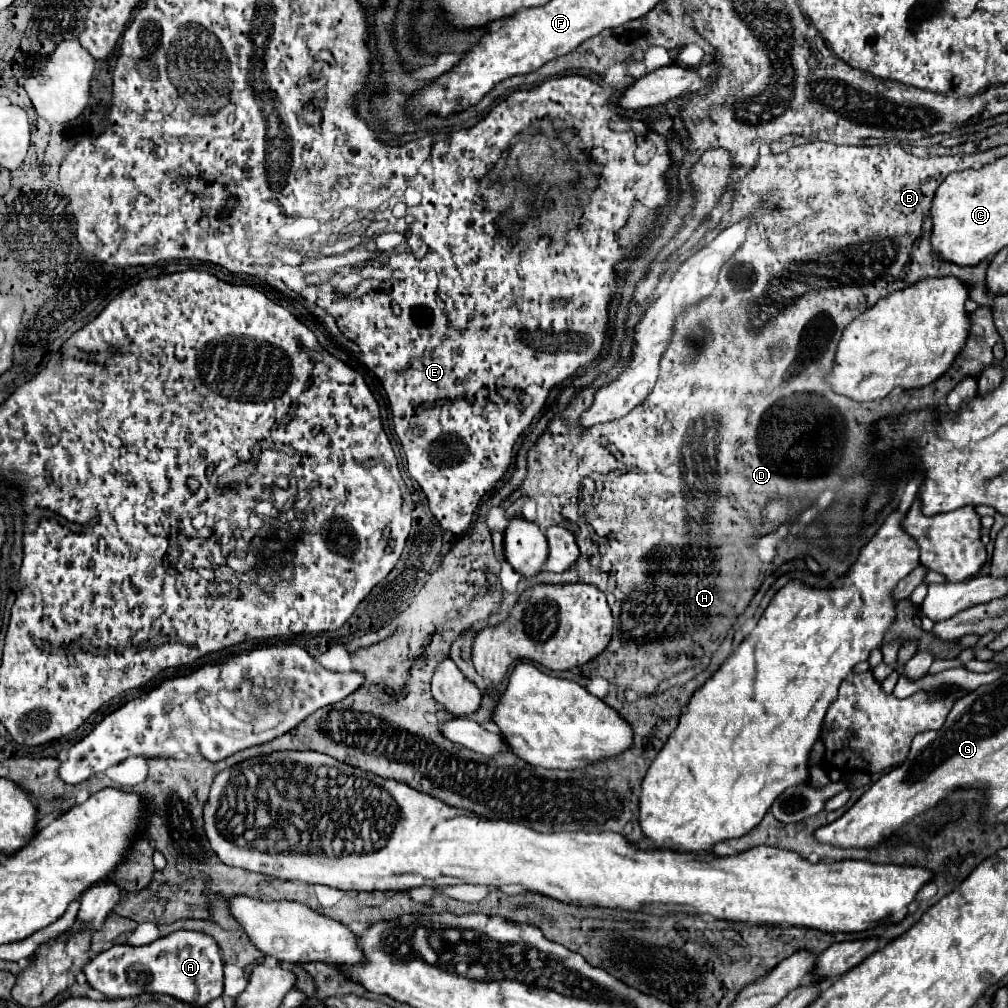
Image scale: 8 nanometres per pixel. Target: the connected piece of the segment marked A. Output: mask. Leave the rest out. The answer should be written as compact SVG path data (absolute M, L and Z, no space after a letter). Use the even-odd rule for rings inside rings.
M175 931L149 945L113 945L91 959L83 973L87 983L109 999L161 993L193 1007L205 1007L223 993L223 961L215 939L199 931Z

